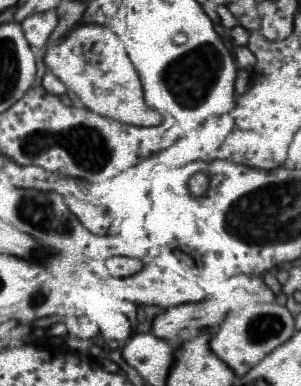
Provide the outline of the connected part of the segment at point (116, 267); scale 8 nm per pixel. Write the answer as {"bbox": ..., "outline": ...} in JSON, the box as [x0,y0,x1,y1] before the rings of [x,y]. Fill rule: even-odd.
{"bbox":[105,256,143,278],"outline":[[[113,256],[105,264],[113,278],[129,278],[129,276],[141,272],[141,268],[143,268],[139,258],[127,258],[127,256]]]}

